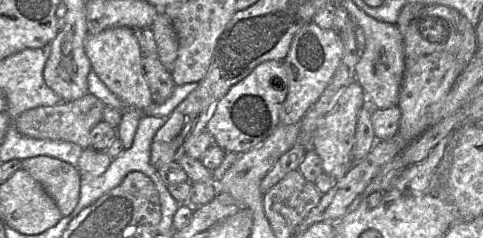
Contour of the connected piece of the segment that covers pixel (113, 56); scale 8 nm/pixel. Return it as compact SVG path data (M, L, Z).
M113 27L98 34L88 35L85 40L85 52L93 70L106 87L127 107L123 111L118 125L117 136L125 149L131 147L139 120L154 103L142 66L142 51L128 27Z

